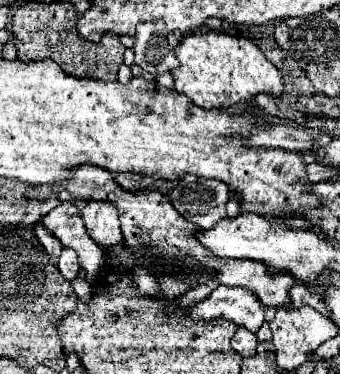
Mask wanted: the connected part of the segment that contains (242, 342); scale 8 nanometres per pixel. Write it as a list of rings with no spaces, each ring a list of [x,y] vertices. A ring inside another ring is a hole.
[[[238,327],[234,337],[232,337],[232,349],[238,351],[242,357],[252,357],[256,353],[256,335],[252,331],[248,331],[246,327]]]

